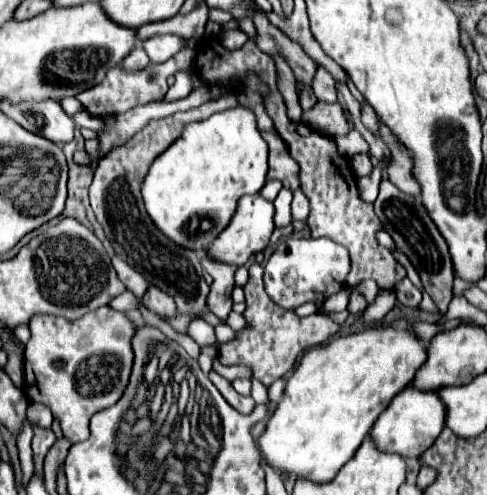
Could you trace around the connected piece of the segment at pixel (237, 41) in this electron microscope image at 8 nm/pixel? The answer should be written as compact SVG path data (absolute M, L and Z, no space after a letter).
M233 28L232 30L224 31L221 34L222 45L225 48L231 48L231 50L235 50L235 48L239 48L239 46L243 46L247 40L249 40L249 36L243 32L243 30L239 30L239 28Z

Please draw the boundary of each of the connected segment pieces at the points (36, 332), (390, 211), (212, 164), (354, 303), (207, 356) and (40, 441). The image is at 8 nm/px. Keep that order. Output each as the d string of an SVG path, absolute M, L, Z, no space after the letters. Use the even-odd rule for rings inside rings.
M103 306L77 320L35 314L29 320L29 330L31 338L25 346L25 394L31 402L45 404L53 412L63 436L71 444L87 440L91 416L113 406L129 384L135 358L131 340L137 326L127 314ZM33 382L37 390L33 390Z
M383 180L379 196L375 200L375 212L379 214L379 220L383 222L385 232L395 240L397 248L413 262L415 270L419 272L419 276L423 280L425 292L433 298L433 302L437 304L439 312L445 314L447 312L447 304L449 304L449 300L453 296L455 270L453 270L453 262L451 262L451 254L449 254L447 242L441 236L441 232L435 226L435 222L431 220L431 216L427 214L423 202L415 200L413 196L407 196L395 184L391 184L389 180Z
M237 106L235 110L217 112L203 122L195 122L183 130L183 134L163 152L159 154L143 184L141 196L145 202L145 210L153 224L175 244L201 252L205 250L229 224L237 200L243 194L255 194L265 184L267 174L267 142L261 138L255 122L255 114L249 108Z
M351 288L351 302L349 302L347 310L349 310L351 314L357 314L357 312L363 312L363 310L365 310L365 306L367 306L365 298L357 292L357 288Z
M203 348L201 356L199 356L199 366L201 366L201 370L205 374L211 370L211 362L213 362L215 356L217 356L217 350L215 348Z
M33 426L33 430L35 430L35 436L33 436L33 466L35 466L35 472L33 474L43 478L43 458L55 442L55 434L53 434L53 430L41 430L37 426Z

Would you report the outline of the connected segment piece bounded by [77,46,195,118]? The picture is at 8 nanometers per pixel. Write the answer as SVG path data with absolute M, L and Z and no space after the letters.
M183 46L167 62L149 64L147 68L143 68L139 72L125 72L121 68L111 68L103 82L99 82L93 88L83 90L83 94L79 94L77 98L81 100L81 104L85 106L85 110L91 116L105 118L109 114L123 114L125 110L129 110L133 106L141 106L141 104L147 104L147 102L161 102L167 94L167 88L169 88L167 76L173 76L177 70L191 70L193 62L195 62L195 50L191 46Z

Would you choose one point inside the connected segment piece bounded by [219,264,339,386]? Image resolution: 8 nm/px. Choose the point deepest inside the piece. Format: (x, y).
(277, 337)

